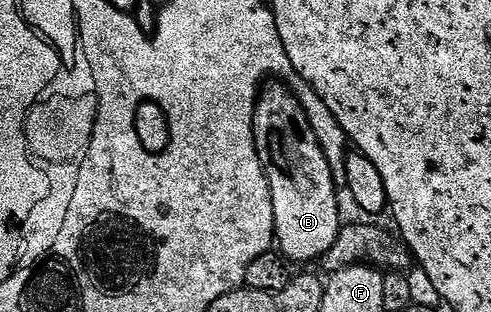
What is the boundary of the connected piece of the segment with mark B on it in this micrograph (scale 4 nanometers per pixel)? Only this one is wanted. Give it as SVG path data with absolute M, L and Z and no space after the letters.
M277 82L274 85L274 88L266 87L257 97L257 111L253 118L253 137L271 190L277 231L275 244L280 255L294 265L295 263L305 264L308 260L317 262L327 250L331 250L331 246L335 246L343 227L341 208L337 205L337 184L333 181L335 173L329 164L329 159L325 156L325 151L321 148L319 135L317 136L312 122L309 121L310 113L308 111L305 113L301 109L300 102L285 89L288 87L284 83Z

